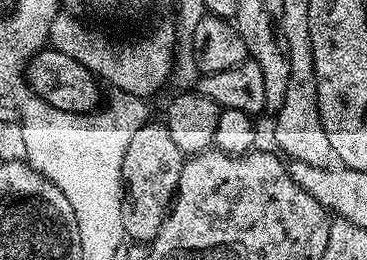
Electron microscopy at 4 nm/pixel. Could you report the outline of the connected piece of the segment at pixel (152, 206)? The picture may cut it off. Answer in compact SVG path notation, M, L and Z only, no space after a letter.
M149 120L133 132L123 161L123 232L131 242L144 244L154 242L157 232L161 232L175 201L175 189L179 187L185 161L181 148L169 136L169 128L162 121L155 121Z

